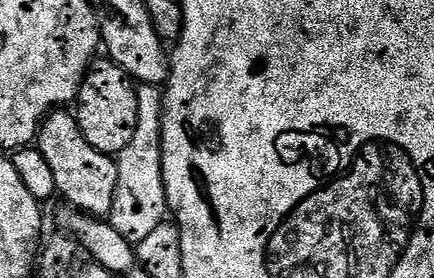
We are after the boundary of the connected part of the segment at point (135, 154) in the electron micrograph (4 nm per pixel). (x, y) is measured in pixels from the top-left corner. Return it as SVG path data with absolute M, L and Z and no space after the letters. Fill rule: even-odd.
M140 84L137 95L137 131L129 139L129 147L117 154L117 191L113 217L116 222L128 221L122 230L125 239L136 247L152 234L155 225L168 216L167 196L163 182L163 89L157 85Z

